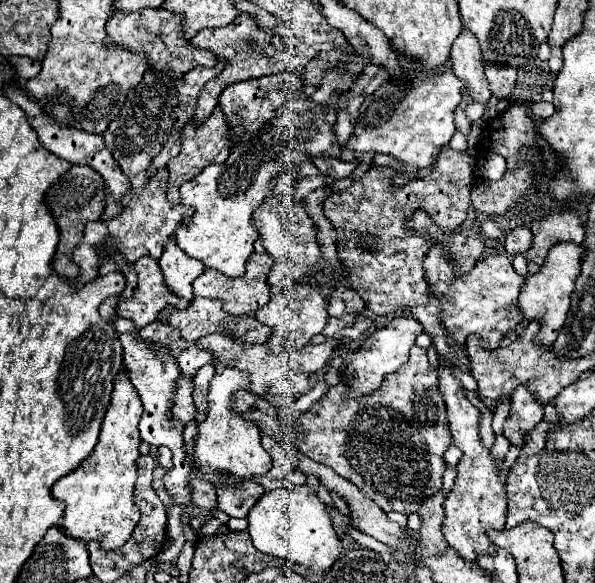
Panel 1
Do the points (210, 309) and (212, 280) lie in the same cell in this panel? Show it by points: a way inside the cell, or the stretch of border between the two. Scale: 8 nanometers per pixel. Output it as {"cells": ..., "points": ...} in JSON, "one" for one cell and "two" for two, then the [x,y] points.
{"cells":"two","points":[[194,297],[220,299],[220,301],[222,301],[222,307],[225,309],[225,312],[229,312],[230,315],[254,315]]}

